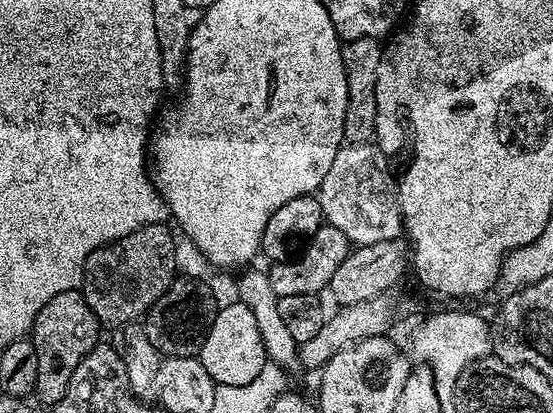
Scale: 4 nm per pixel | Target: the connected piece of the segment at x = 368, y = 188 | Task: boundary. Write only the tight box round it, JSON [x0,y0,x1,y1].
[316,144,400,246]

